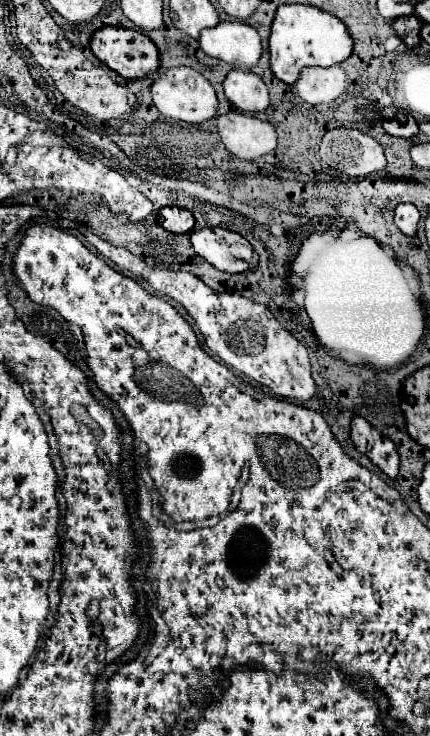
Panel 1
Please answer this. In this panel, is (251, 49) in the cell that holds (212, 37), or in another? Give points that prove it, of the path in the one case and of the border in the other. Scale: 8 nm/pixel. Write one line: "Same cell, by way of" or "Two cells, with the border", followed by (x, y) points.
Same cell, by way of (232, 42)

